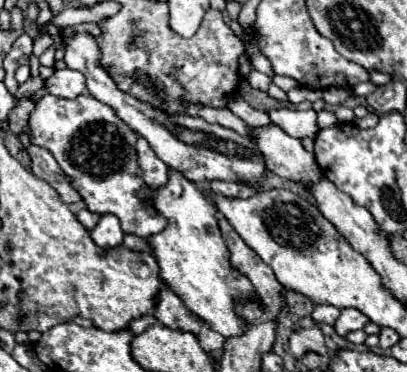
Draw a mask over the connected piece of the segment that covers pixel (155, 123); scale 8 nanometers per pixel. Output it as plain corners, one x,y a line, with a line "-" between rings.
74,31
68,35
62,35
64,45
64,61
68,69
82,71
86,75
86,89
92,97
106,103
114,109
114,113
140,137
144,137
154,153
176,171
184,171
188,179
194,183
214,181
214,179
256,179
256,183
262,183
264,173
264,161
260,159
260,151
252,147
252,141
238,135
236,131
222,127
222,125
210,125
200,117
180,115
180,113
168,113
158,107
152,107
146,101
136,99
134,95
122,91
116,87
116,81
110,77
110,71
100,63
102,53
98,47
98,41
88,31

